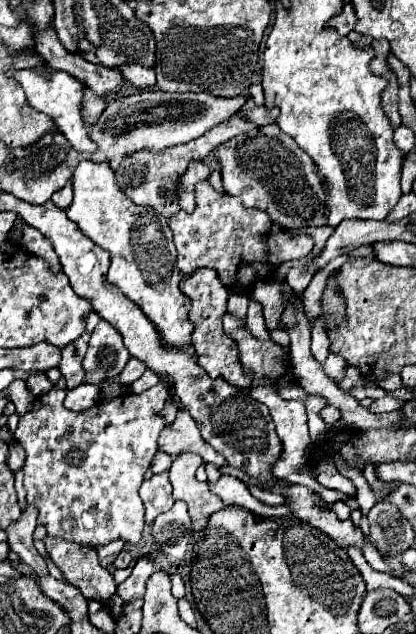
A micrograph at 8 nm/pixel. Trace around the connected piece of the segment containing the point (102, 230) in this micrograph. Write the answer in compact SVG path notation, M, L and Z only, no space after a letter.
M81 161L73 175L73 191L75 197L67 215L89 239L111 253L109 283L117 285L135 305L139 305L165 345L189 349L193 327L187 321L187 313L191 303L179 289L183 277L179 267L175 267L177 251L167 219L151 207L133 205L133 201L117 189L115 173L107 163Z

